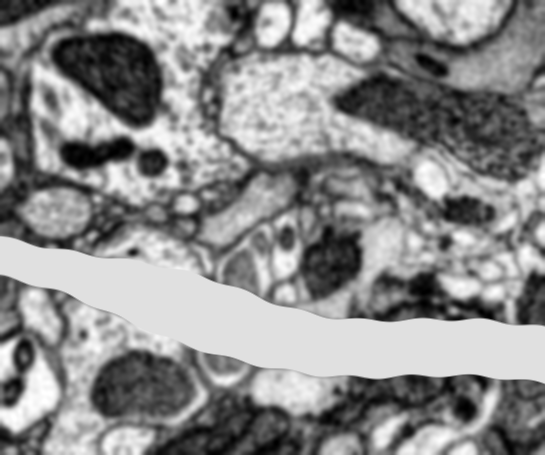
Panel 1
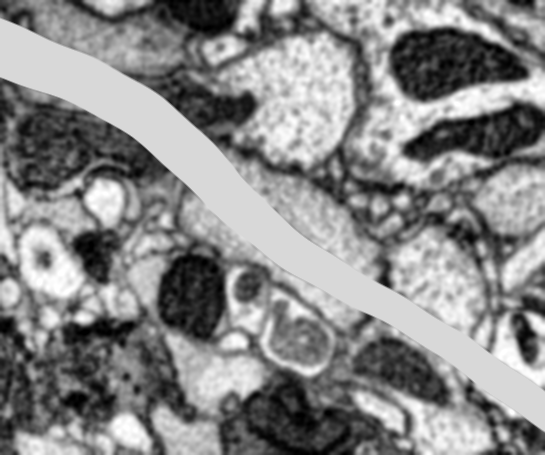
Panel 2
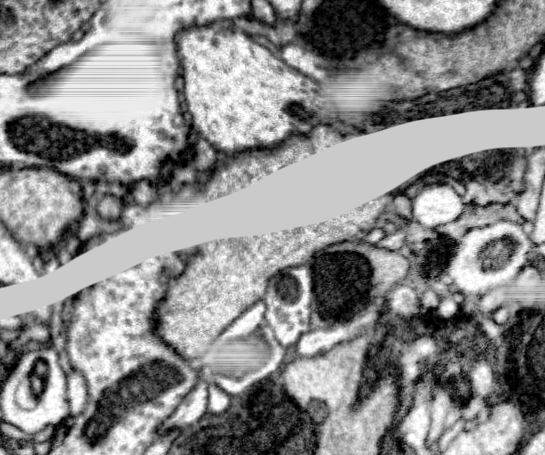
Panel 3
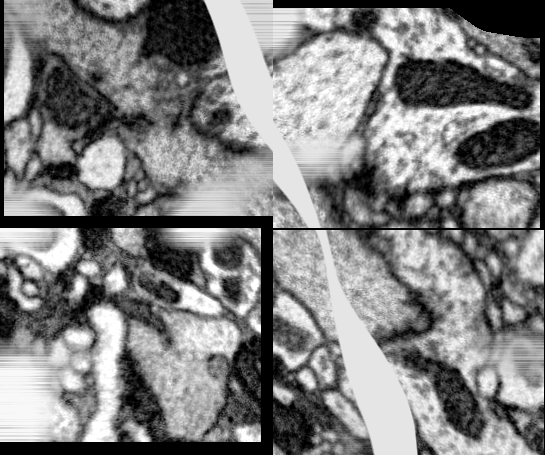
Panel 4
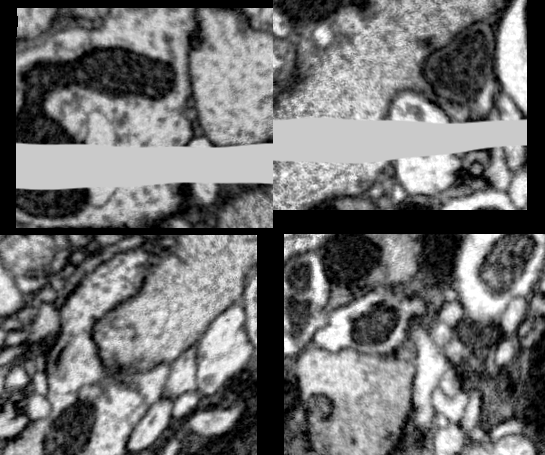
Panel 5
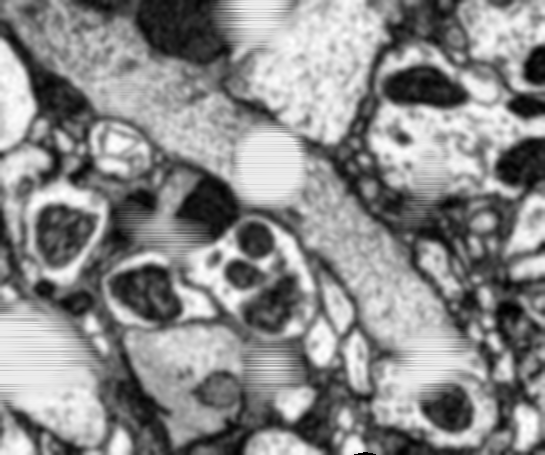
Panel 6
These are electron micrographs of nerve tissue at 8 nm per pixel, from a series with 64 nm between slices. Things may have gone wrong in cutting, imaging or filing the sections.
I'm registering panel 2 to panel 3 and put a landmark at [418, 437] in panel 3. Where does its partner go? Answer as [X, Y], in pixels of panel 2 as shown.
[117, 442]

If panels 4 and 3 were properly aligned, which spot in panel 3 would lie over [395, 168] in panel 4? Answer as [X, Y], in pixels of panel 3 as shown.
[142, 153]

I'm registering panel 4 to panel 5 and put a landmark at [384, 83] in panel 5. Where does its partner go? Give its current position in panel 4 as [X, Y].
[129, 123]

